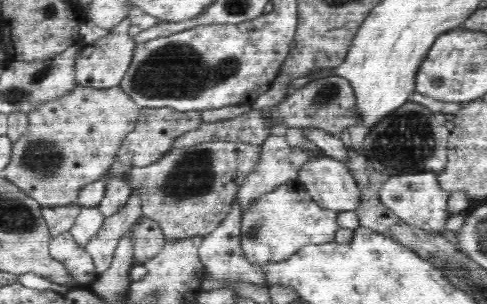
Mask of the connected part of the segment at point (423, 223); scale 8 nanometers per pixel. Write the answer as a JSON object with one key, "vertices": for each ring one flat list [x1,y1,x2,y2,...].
{"vertices":[[424,171,416,174,397,174,391,176,381,184,378,197,381,203,388,207,399,219,417,226,423,231,439,233,445,228,445,221,449,219,447,214,447,201,449,201,449,192,441,189,437,182,437,172]]}

